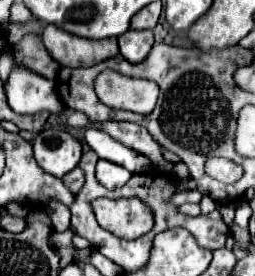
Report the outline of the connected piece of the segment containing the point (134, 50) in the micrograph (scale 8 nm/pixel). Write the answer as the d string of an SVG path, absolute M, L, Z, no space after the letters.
M127 30L125 34L119 36L119 50L133 64L143 62L151 48L153 48L153 32L151 30L141 30L141 32Z

